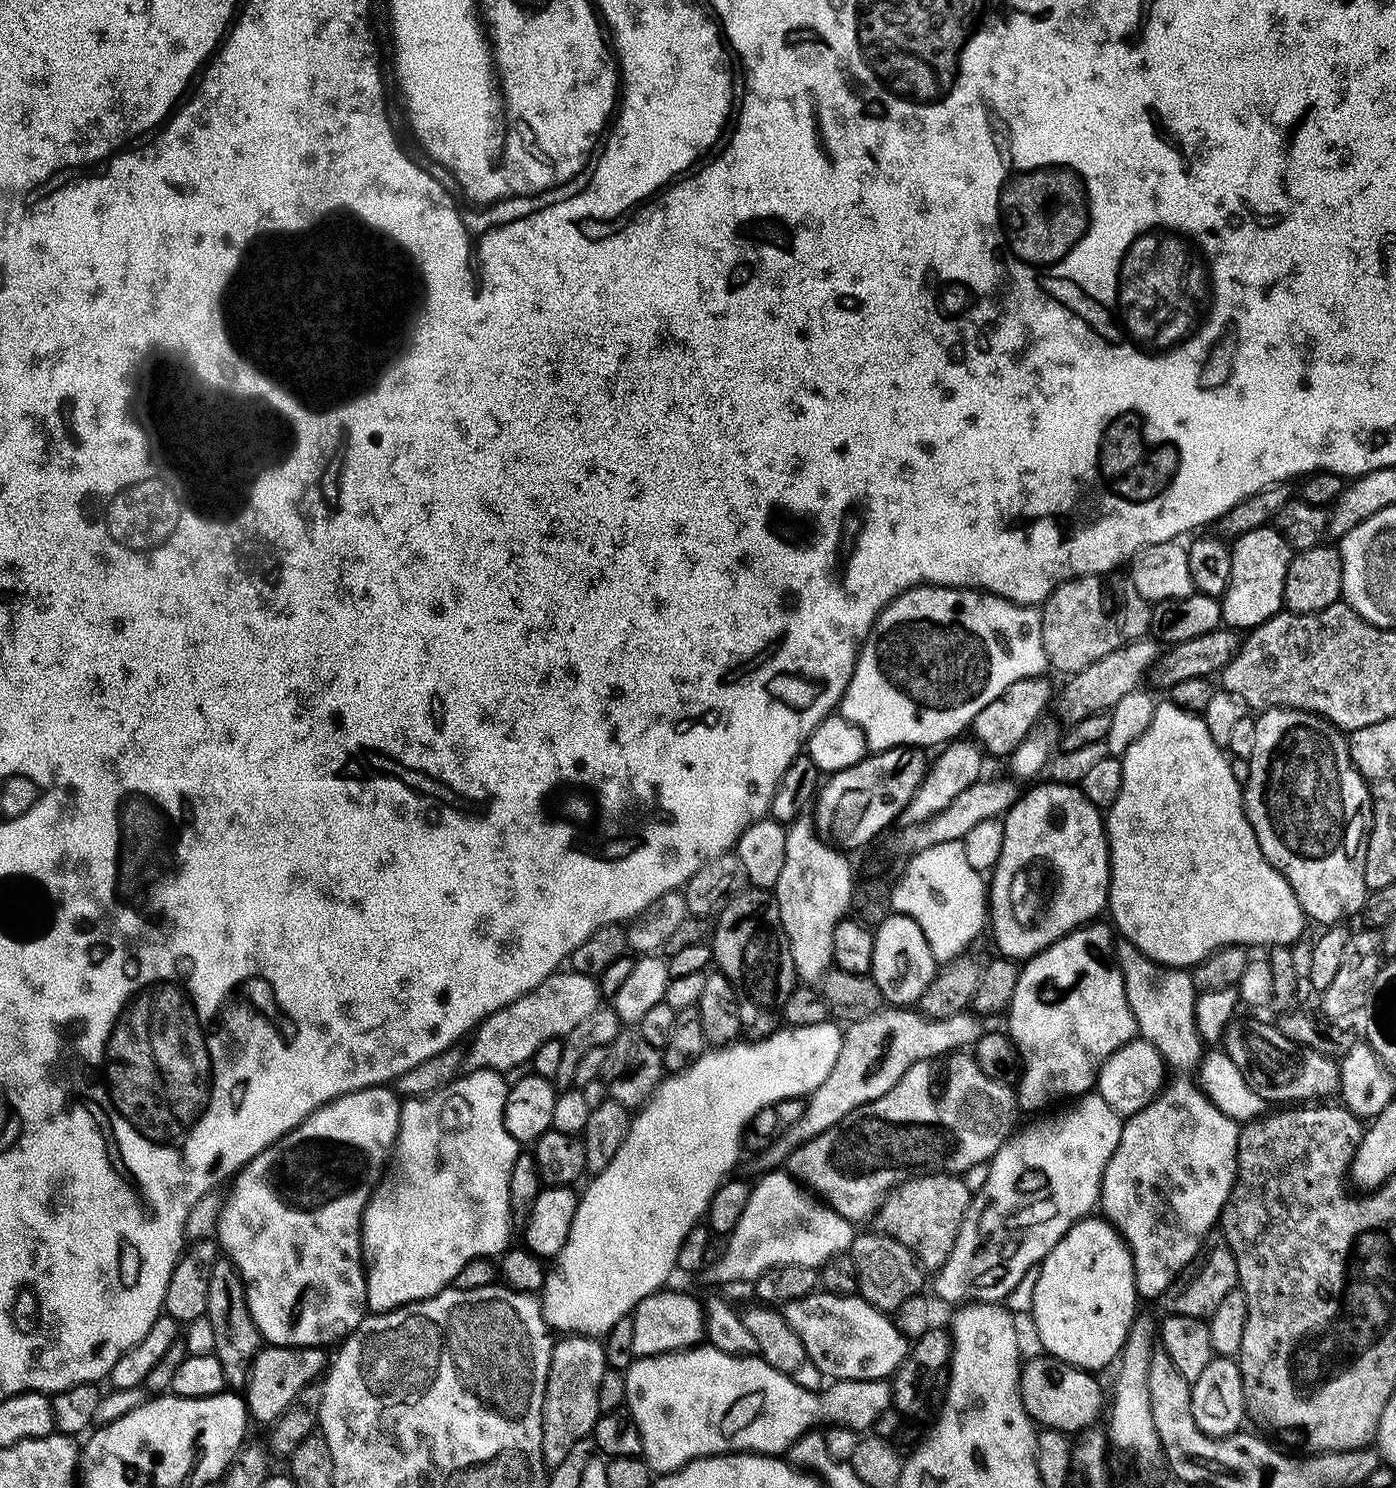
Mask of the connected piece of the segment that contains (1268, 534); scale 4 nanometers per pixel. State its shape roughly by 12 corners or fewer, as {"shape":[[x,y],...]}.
{"shape":[[1275,527],[1230,548],[1223,623],[1251,630],[1284,608],[1294,549]]}

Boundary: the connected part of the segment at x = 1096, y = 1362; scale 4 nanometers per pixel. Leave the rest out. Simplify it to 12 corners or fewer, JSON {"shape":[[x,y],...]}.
{"shape":[[1096,1214],[1044,1255],[1030,1318],[1085,1370],[1138,1314],[1132,1252]]}

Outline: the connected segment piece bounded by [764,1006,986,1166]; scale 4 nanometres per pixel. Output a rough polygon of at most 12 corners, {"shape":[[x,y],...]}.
{"shape":[[885,1006],[851,1021],[834,1070],[768,1144],[798,1145],[894,1090],[910,1066],[975,1045],[968,1010]]}

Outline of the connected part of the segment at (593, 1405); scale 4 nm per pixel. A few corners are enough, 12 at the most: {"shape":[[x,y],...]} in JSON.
{"shape":[[595,1336],[553,1343],[542,1410],[545,1465],[591,1437],[607,1368]]}

